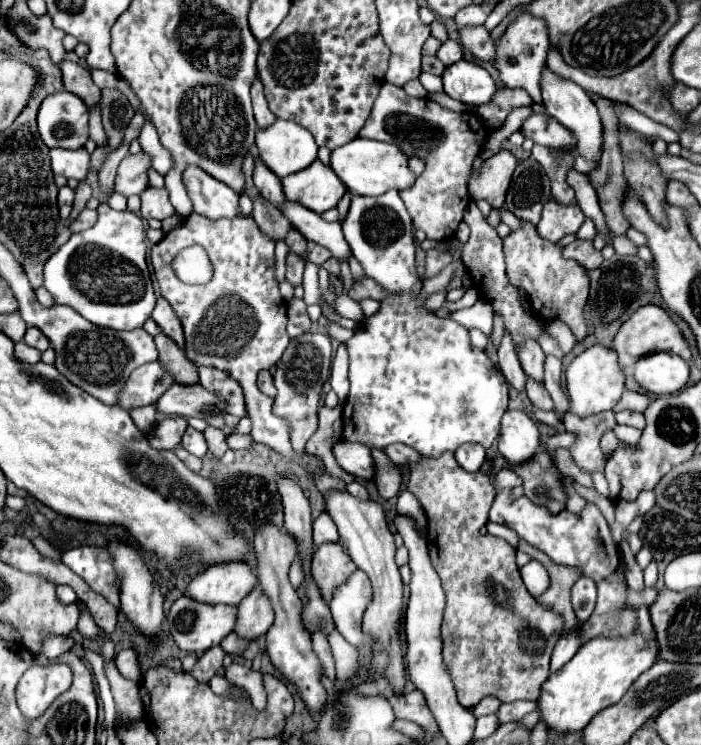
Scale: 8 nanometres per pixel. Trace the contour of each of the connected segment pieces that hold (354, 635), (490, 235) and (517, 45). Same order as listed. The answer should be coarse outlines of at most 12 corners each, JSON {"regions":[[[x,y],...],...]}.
{"regions":[[[354,570],[330,602],[338,632],[354,646],[370,644],[360,628],[372,600],[366,572]],[[476,202],[460,260],[480,298],[504,316],[516,348],[542,328],[506,276],[502,238]],[[522,10],[494,40],[492,66],[504,88],[540,104],[550,38]]]}

